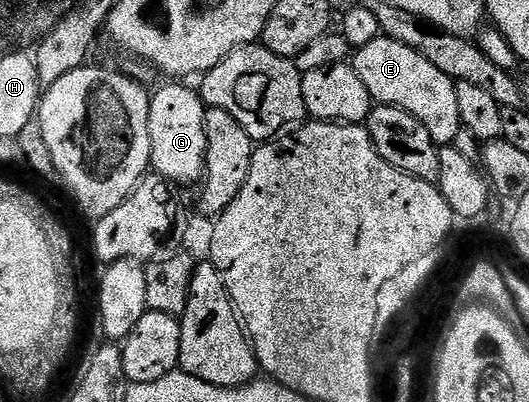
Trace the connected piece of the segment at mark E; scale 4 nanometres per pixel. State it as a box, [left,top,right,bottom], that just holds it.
[350,36,462,146]

